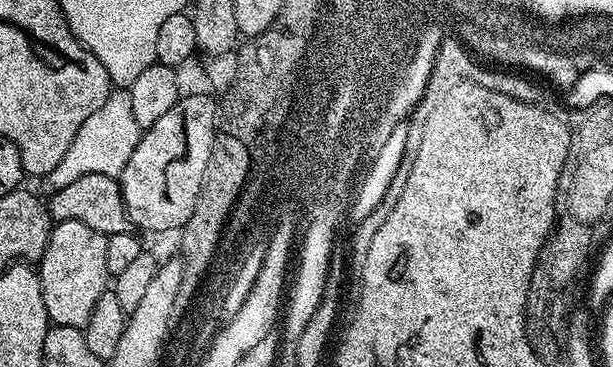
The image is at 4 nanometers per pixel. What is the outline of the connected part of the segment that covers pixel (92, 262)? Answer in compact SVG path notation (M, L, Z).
M66 220L55 223L49 234L45 252L38 261L42 304L46 304L49 323L53 326L69 326L84 329L86 320L98 296L109 289L110 275L106 268L106 240L108 235L94 232L78 220Z

